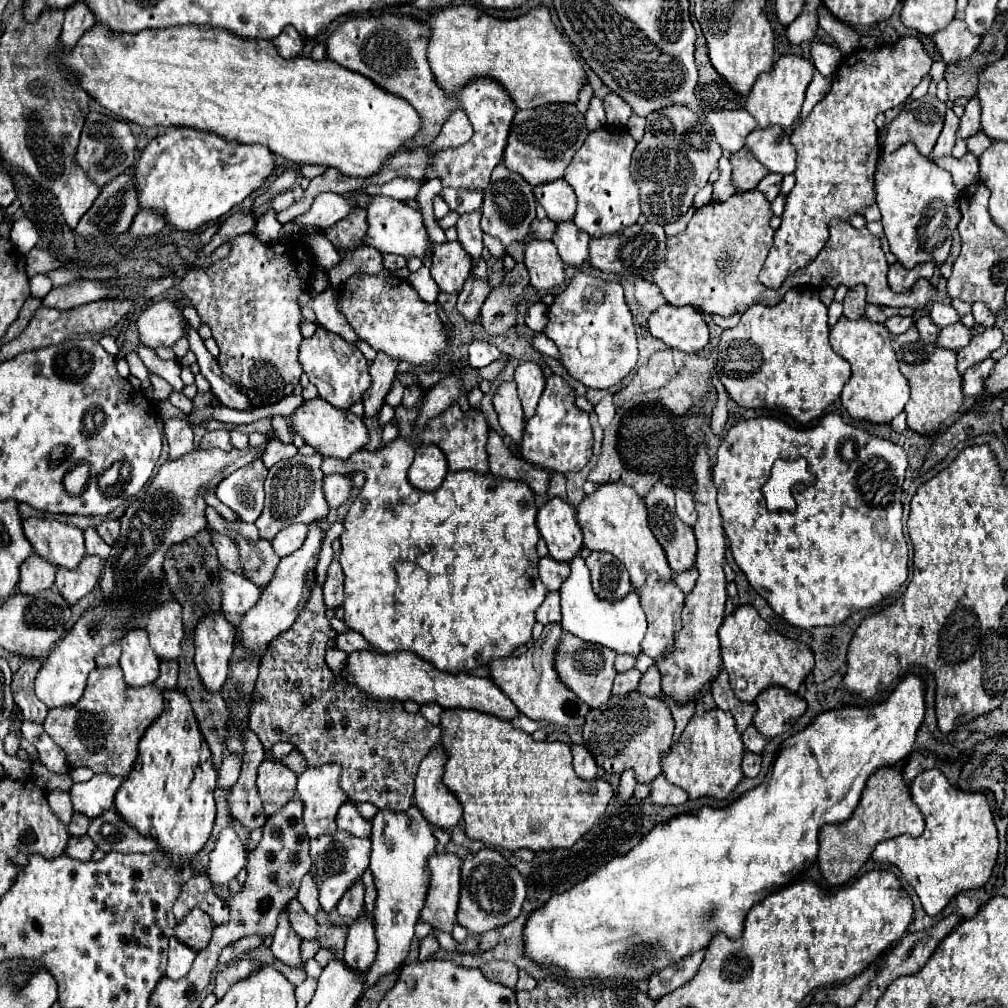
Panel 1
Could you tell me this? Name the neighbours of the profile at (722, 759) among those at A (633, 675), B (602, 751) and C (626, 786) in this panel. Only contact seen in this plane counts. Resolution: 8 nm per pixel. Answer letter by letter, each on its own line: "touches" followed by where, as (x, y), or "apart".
A: apart
B: touches (661, 755)
C: apart

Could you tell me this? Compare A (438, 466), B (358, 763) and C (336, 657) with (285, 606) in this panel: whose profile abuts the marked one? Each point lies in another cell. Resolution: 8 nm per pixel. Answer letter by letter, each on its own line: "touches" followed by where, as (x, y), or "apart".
A: apart
B: touches (293, 621)
C: apart

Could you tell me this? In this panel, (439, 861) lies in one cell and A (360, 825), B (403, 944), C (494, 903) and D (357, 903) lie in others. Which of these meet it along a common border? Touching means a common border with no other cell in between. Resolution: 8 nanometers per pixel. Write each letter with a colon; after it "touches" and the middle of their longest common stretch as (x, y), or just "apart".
A: apart
B: touches (427, 883)
C: touches (459, 892)
D: apart

